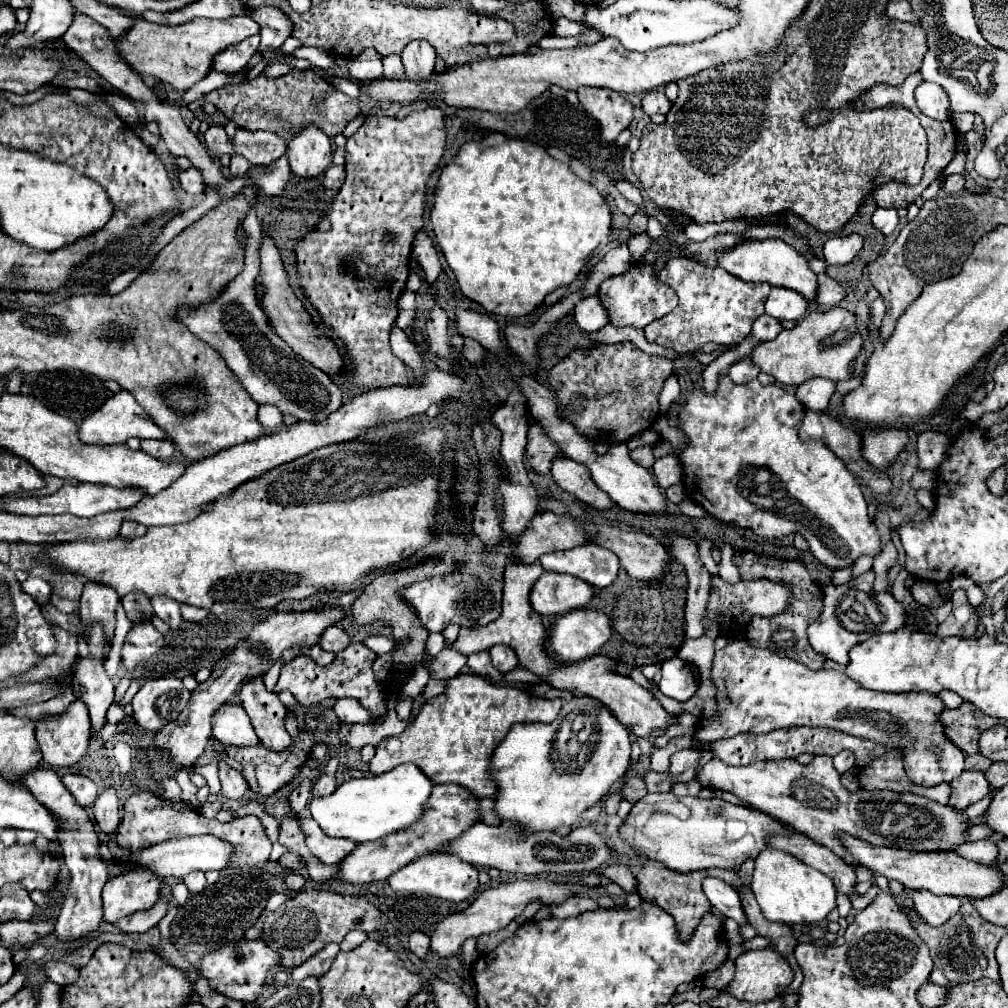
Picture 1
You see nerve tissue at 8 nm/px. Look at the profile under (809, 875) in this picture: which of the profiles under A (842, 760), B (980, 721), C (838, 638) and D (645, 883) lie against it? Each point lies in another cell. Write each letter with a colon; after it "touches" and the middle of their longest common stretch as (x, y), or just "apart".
A: apart
B: apart
C: apart
D: touches (752, 871)

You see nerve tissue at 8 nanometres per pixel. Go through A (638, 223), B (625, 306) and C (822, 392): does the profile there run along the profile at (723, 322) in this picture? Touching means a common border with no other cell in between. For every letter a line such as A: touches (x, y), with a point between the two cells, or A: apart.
A: apart
B: touches (675, 294)
C: apart

